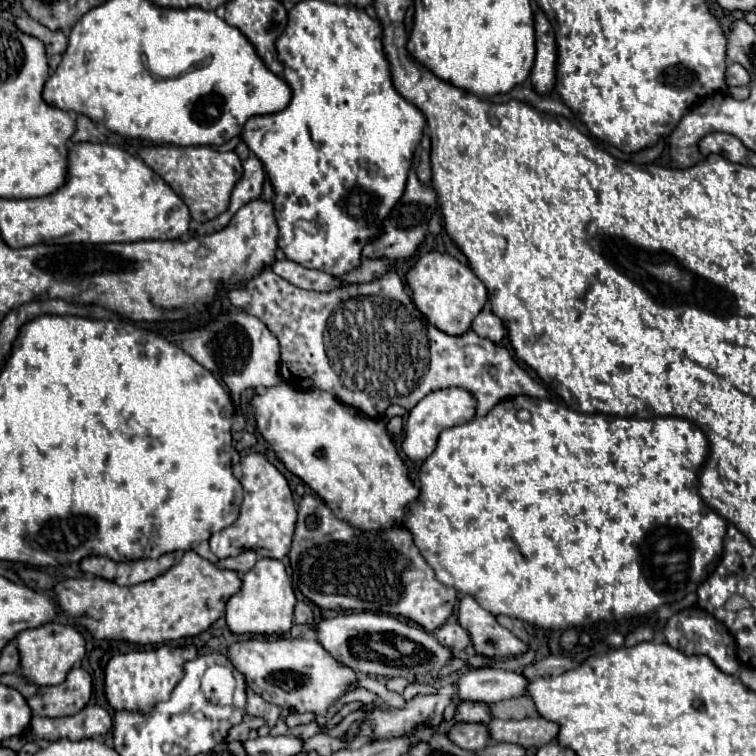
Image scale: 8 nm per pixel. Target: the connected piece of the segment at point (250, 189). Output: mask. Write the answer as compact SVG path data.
M249 155L249 157L243 161L243 169L245 169L245 173L243 173L241 181L239 181L239 183L235 185L235 189L233 189L229 209L227 209L223 215L219 215L215 221L205 223L205 225L199 229L199 233L209 233L209 231L215 231L215 229L225 227L225 225L231 221L231 217L233 217L243 205L247 205L249 201L261 197L263 181L265 181L265 171L263 171L261 161L259 161L255 155Z

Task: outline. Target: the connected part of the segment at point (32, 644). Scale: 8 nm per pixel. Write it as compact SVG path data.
M47 623L37 629L27 629L17 635L19 653L21 653L21 669L23 675L37 685L59 685L65 681L69 669L83 659L85 655L85 639L73 625L63 623Z

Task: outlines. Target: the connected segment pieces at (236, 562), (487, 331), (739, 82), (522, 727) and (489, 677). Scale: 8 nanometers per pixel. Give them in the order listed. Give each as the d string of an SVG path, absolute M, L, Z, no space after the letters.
M243 551L241 555L237 555L237 557L227 557L227 559L221 559L217 565L221 565L221 567L225 567L225 569L233 569L233 571L237 571L239 575L243 575L243 573L247 573L247 571L251 571L253 567L255 567L255 561L257 561L257 555L255 555L255 551Z
M489 305L475 317L473 331L495 343L501 343L503 339L507 339L507 327L503 325L503 321L499 321L499 317L495 317Z
M739 63L729 65L729 69L727 69L727 85L745 87L745 85L749 85L749 81L751 81L749 71L743 65L739 65Z
M527 717L527 719L493 719L489 725L489 733L495 743L519 743L527 749L543 747L551 743L559 735L559 725L555 721L547 721L545 717Z
M477 669L459 677L459 697L465 701L499 703L519 697L527 691L527 677L517 671L503 669Z

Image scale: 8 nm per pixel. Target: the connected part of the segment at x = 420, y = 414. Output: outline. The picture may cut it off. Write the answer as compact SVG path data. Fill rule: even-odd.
M451 387L451 389L439 389L423 397L407 417L405 427L405 439L403 439L403 451L413 461L423 461L431 455L431 449L435 449L435 441L439 439L439 433L443 429L449 429L451 425L463 425L475 417L475 397L467 393L467 389Z

